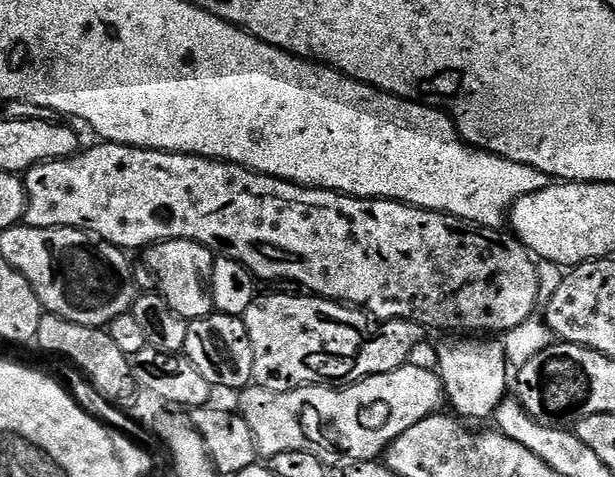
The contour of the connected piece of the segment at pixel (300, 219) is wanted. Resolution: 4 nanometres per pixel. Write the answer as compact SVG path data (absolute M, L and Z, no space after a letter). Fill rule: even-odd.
M104 142L103 144L96 144L93 150L85 149L83 152L77 152L70 158L65 158L58 162L43 162L37 166L31 166L23 175L22 181L24 184L24 191L28 197L28 207L24 210L24 222L34 228L58 228L65 226L66 228L74 228L75 230L86 230L89 234L95 234L97 238L101 238L103 242L109 242L115 246L120 247L125 252L143 251L149 246L153 246L155 242L169 242L171 238L191 238L193 242L207 246L209 250L215 252L217 255L225 258L233 258L238 264L242 264L248 269L257 280L264 282L297 282L305 291L311 292L313 295L330 298L333 302L347 304L353 308L359 308L367 312L371 317L381 321L389 322L390 320L406 320L407 322L416 322L418 325L432 330L456 330L452 332L463 332L468 336L504 336L508 331L518 328L524 321L531 319L537 312L536 302L541 301L539 294L539 276L536 271L537 259L531 252L519 242L515 236L508 232L485 232L480 228L473 228L469 223L463 222L460 218L455 218L453 214L439 214L437 210L419 210L416 206L408 206L405 202L389 202L386 198L351 198L348 194L339 194L333 190L322 190L313 188L311 186L300 186L297 182L287 182L281 178L271 178L265 174L257 174L255 170L247 170L244 166L235 166L232 162L217 162L215 158L199 158L193 154L171 154L165 150L143 150L137 146L123 146L117 142Z

